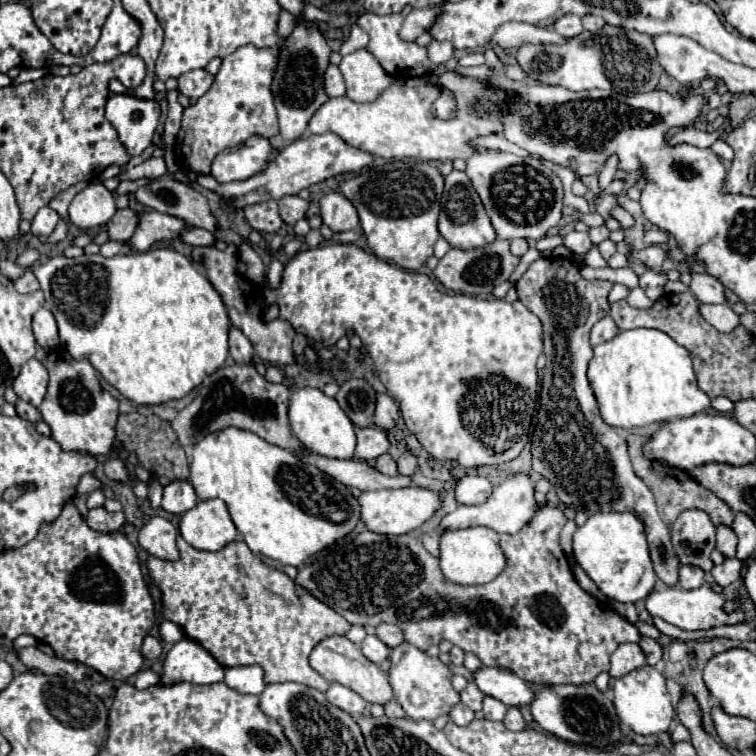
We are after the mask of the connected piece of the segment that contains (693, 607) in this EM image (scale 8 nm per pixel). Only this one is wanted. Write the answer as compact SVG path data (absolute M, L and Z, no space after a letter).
M703 584L701 588L695 590L683 590L679 586L673 588L665 588L661 592L653 590L647 600L645 600L645 608L651 616L659 616L669 624L675 624L683 630L709 630L715 626L725 626L725 624L743 624L745 622L745 614L741 610L733 610L733 612L725 612L723 610L725 604L725 596L723 592L715 592L711 590L709 584Z

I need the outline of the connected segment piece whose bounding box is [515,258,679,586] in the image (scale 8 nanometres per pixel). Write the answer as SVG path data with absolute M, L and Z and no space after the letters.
M539 258L527 268L527 272L521 276L515 288L517 288L519 300L543 324L543 342L545 342L545 356L547 356L547 364L543 368L541 392L539 392L539 414L537 414L537 424L535 424L535 432L531 438L533 470L541 474L543 478L547 478L557 488L555 492L563 504L575 506L575 510L583 510L587 514L595 514L595 512L633 512L637 514L645 524L645 534L647 534L655 574L667 586L677 584L679 562L677 562L677 556L673 554L667 524L657 514L657 506L655 506L651 490L633 472L633 466L627 454L627 442L617 434L613 426L605 424L603 418L599 416L599 408L597 408L593 390L587 382L587 374L585 374L587 364L593 358L593 346L589 342L589 332L595 322L599 322L603 316L609 314L607 296L611 290L611 282L585 280L579 274L579 268L567 258Z

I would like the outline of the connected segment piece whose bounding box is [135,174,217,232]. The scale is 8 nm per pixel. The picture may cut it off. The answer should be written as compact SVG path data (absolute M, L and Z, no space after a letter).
M171 174L155 178L149 184L137 188L135 198L141 206L163 214L179 216L191 226L211 232L215 232L217 228L217 222L209 212L207 198L195 192L191 186L175 180Z

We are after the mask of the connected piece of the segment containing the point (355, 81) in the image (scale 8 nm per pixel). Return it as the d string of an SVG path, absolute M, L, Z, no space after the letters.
M365 48L343 56L339 70L347 82L347 98L353 102L375 102L395 82Z

